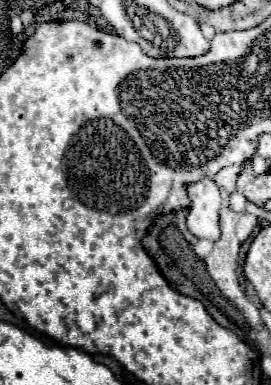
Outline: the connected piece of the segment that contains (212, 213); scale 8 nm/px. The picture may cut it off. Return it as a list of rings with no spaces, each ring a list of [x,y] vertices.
[[[200,179],[196,183],[186,185],[186,193],[190,197],[186,225],[192,235],[198,239],[216,241],[220,237],[218,229],[218,211],[222,205],[222,197],[212,179]]]

